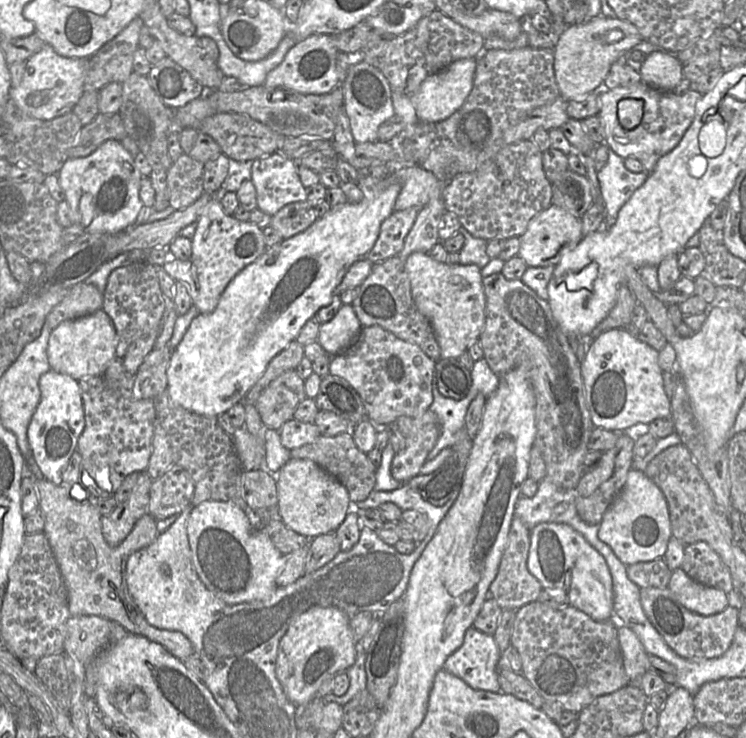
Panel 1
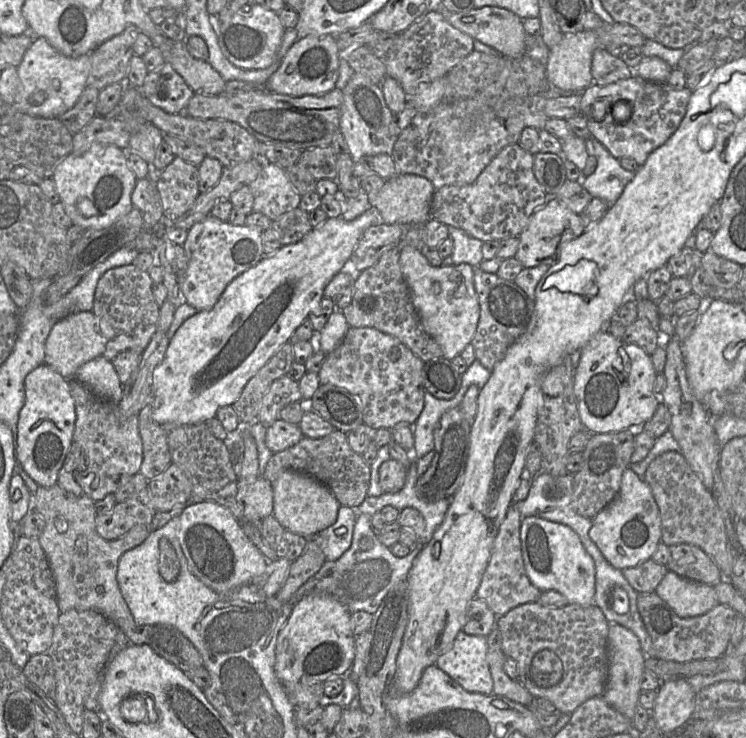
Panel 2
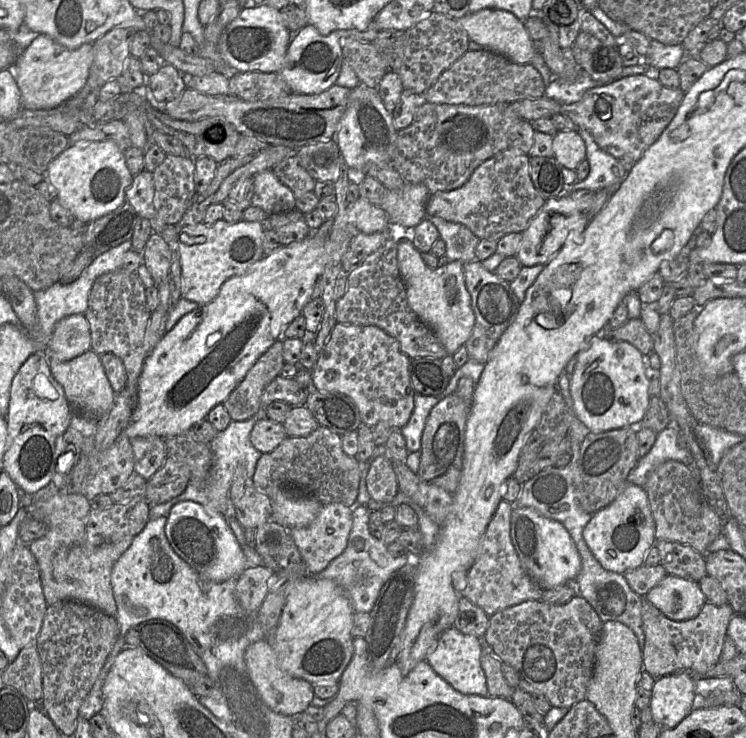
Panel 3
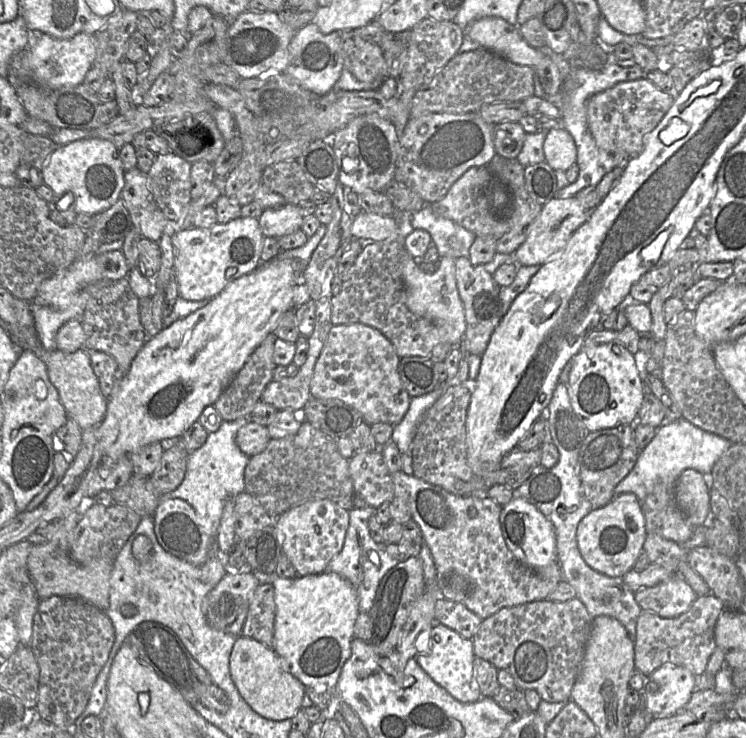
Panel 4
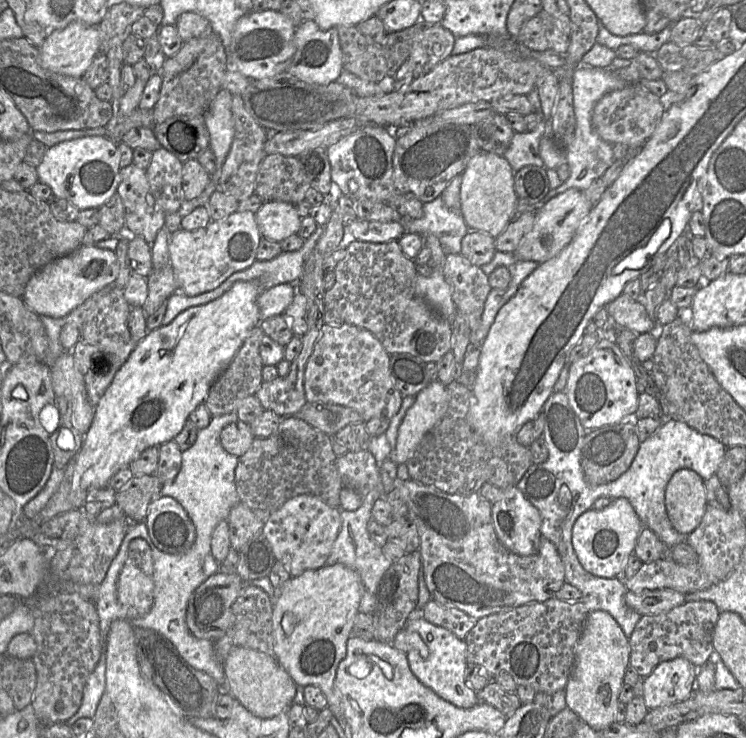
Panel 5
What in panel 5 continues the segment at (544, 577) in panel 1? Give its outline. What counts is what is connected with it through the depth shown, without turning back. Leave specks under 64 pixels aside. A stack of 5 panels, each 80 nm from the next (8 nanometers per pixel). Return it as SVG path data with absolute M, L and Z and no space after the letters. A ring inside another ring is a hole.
M517 487L503 489L501 500L492 504L492 521L507 550L520 556L537 552L542 537L541 516Z

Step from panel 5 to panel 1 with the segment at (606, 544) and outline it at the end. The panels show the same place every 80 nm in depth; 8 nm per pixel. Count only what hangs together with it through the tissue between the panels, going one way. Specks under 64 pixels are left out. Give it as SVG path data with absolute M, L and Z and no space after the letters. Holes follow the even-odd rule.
M629 470L621 492L603 514L597 535L626 566L663 559L672 538L668 505L662 491L644 471Z

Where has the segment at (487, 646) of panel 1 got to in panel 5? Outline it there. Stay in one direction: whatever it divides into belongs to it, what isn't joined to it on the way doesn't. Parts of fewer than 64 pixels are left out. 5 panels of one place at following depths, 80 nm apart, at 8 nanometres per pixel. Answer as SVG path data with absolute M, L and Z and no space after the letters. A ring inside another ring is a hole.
M414 615L404 628L418 633L429 649L428 657L422 658L416 647L407 653L407 659L413 674L419 681L433 690L439 697L462 709L469 709L478 703L477 692L466 682L466 643L456 637L451 631L428 622L422 615Z

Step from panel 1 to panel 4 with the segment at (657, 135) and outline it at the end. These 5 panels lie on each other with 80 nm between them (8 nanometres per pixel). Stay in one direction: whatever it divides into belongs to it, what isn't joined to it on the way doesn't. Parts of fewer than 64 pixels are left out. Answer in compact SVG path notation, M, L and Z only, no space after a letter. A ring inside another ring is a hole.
M646 77L620 82L594 94L587 102L587 121L596 144L613 154L625 151L632 156L641 152L647 135L671 108L675 96L663 92Z

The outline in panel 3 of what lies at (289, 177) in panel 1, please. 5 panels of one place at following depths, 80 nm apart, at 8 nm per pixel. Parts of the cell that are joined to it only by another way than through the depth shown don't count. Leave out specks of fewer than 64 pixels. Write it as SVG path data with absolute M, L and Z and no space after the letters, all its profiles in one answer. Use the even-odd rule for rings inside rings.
M272 169L264 170L253 177L254 195L251 205L260 207L268 215L295 209L296 198Z

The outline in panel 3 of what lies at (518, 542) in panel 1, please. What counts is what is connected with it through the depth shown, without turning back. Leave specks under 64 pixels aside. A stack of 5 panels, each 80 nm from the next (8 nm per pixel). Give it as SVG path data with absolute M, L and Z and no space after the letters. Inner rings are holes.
M501 500L480 541L476 558L467 574L462 597L480 607L488 616L528 600L540 600L544 588L521 565L510 537L512 504Z

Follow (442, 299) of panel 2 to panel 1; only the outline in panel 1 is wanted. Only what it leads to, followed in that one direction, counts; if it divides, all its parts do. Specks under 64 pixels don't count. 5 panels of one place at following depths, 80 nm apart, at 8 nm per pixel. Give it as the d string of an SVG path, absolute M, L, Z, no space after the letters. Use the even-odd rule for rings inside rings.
M414 252L405 261L411 294L418 311L431 324L440 347L440 358L458 358L480 336L486 319L486 297L481 269L474 265L446 264L433 260L427 253Z

